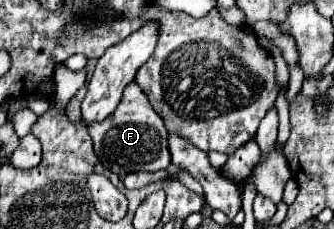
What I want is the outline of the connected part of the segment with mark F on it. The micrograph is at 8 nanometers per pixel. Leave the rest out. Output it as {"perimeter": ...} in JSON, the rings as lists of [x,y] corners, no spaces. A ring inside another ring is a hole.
{"perimeter":[[[135,82],[125,88],[119,108],[107,120],[103,120],[103,124],[91,124],[87,128],[89,136],[93,138],[93,150],[101,164],[115,174],[123,176],[129,172],[157,172],[171,164],[165,124]]]}

